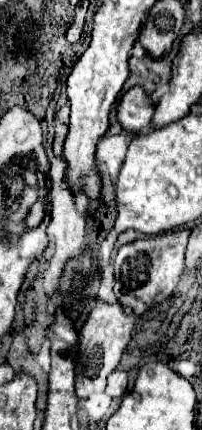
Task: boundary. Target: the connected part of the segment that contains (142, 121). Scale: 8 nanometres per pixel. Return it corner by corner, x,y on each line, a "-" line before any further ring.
133,86
121,100
117,108
117,120
125,130
135,130
135,134
149,130
155,114
155,104
141,86

